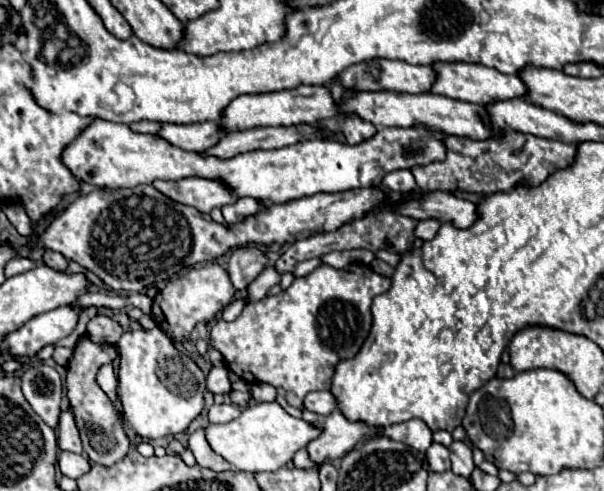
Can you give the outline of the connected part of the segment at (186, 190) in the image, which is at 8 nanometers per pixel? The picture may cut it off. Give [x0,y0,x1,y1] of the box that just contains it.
[153,177,237,213]

